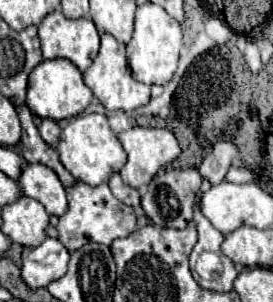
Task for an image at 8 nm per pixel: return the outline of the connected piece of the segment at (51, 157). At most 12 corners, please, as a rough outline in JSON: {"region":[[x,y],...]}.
{"region":[[20,108],[22,156],[58,174],[64,186],[74,176],[60,164],[58,152],[40,138],[30,110]]}

